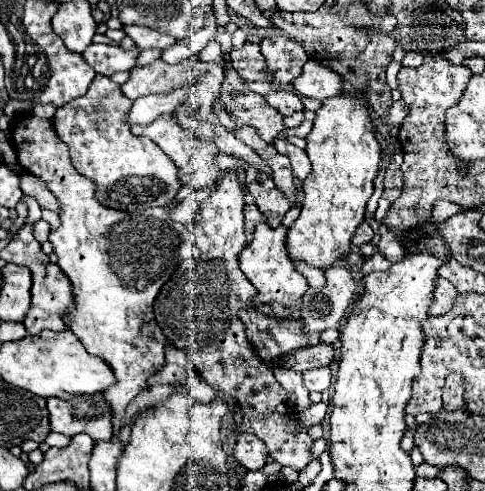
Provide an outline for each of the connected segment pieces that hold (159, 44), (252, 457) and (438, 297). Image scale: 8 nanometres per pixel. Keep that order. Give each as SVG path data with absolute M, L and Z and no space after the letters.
M123 26L123 30L143 50L145 48L169 48L171 44L177 42L173 36L163 34L159 30L153 30L153 28L147 28L147 26Z
M241 434L241 436L237 436L235 458L247 470L261 470L267 464L269 452L267 452L265 442L259 440L255 434Z
M439 278L437 286L435 286L435 302L431 306L431 314L433 316L441 316L441 314L449 312L453 308L453 304L455 304L457 296L459 296L457 288L449 280Z

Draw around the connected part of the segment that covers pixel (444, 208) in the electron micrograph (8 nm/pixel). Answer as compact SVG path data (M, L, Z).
M437 200L435 206L433 206L433 210L431 210L431 220L433 220L433 222L443 222L443 220L451 218L451 216L457 214L457 212L465 212L465 208L459 206L459 204L453 204L453 202Z

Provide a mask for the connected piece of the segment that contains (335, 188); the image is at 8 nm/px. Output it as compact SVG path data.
M339 94L335 98L323 100L323 106L317 112L317 118L313 122L313 130L305 138L305 142L307 142L305 152L313 164L313 170L303 182L301 214L295 220L295 224L289 228L287 242L285 242L287 256L293 260L293 264L315 266L325 272L333 264L335 266L341 264L341 260L345 260L345 256L351 252L351 238L353 238L357 226L365 218L365 208L373 194L373 180L381 166L381 146L373 134L373 128L375 128L375 124L371 122L371 118L367 114L363 98Z

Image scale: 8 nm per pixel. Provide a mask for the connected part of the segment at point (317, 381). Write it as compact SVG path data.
M319 368L313 372L303 372L303 382L307 390L315 390L315 392L323 392L329 388L331 384L331 368Z

